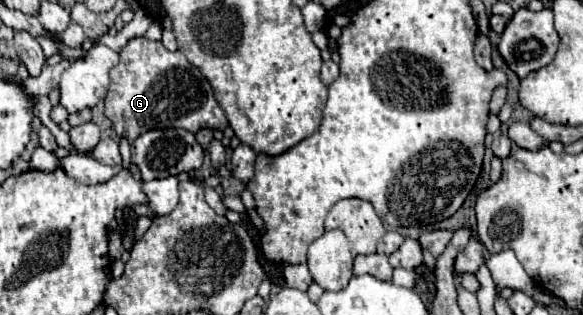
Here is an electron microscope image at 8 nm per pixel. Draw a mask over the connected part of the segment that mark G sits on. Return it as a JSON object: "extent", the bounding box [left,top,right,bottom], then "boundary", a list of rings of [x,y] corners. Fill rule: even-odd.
{"extent":[105,37,229,143],"boundary":[[[145,37],[131,39],[121,51],[119,65],[111,69],[105,115],[111,119],[117,135],[129,143],[151,129],[181,127],[197,133],[203,127],[225,129],[229,125],[201,71],[191,65],[181,51],[171,53],[161,41],[149,41]]]}

